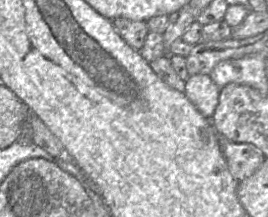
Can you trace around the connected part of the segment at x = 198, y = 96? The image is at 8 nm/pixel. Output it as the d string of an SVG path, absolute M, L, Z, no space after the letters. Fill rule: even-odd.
M189 76L185 83L184 93L199 112L211 120L219 102L220 88L210 76Z

